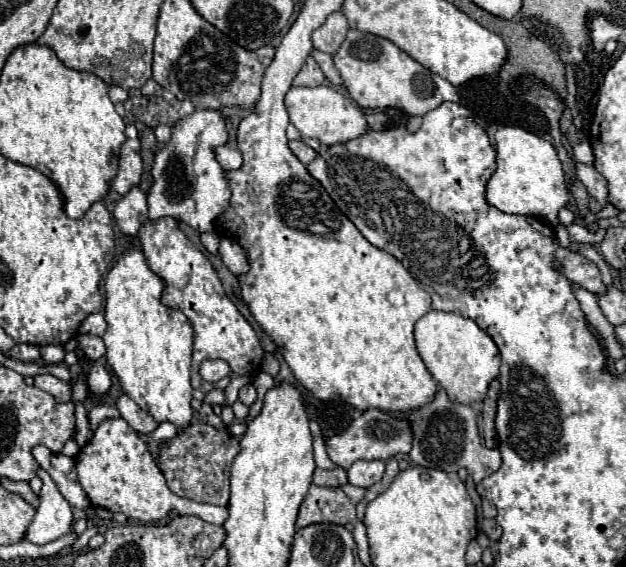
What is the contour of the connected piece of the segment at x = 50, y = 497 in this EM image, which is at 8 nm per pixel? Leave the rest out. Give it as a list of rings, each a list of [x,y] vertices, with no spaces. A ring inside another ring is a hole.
[[[39,468],[37,476],[43,480],[43,488],[39,492],[39,508],[37,514],[27,528],[25,540],[33,544],[47,544],[51,540],[57,540],[65,536],[71,530],[73,514],[69,502],[61,496],[55,482],[45,470]]]

